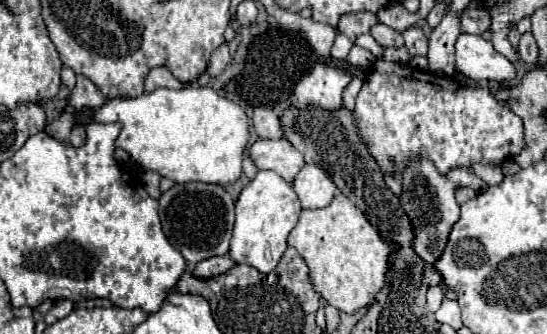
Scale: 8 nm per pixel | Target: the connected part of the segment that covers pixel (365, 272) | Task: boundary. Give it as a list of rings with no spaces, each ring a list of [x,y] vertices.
[[[337,194],[335,200],[327,206],[327,208],[319,208],[319,210],[303,210],[299,216],[297,226],[291,230],[289,234],[289,246],[293,246],[301,258],[307,262],[309,270],[311,270],[311,282],[315,292],[321,294],[321,298],[345,312],[345,314],[355,314],[361,308],[371,306],[371,302],[375,302],[377,294],[383,290],[383,286],[387,284],[387,272],[391,270],[391,262],[389,256],[393,252],[399,250],[399,244],[387,242],[381,238],[379,230],[363,216],[363,212],[343,194]]]

